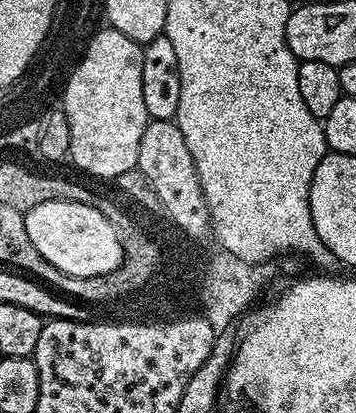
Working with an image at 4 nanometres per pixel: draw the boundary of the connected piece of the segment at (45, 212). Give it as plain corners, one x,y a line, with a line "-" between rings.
47,201
41,202
39,206
33,206
23,216
25,222
25,234
29,234
29,242
45,262
57,266
70,276
81,278
93,278
94,275
109,275
111,271
117,270
123,264
123,248
113,223
101,214
101,210
91,205
85,205
77,201

